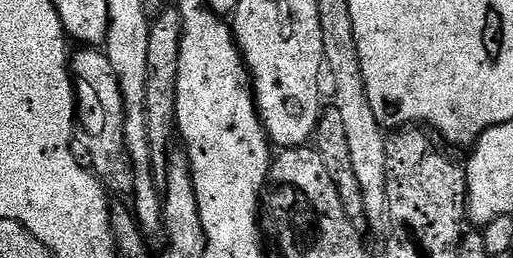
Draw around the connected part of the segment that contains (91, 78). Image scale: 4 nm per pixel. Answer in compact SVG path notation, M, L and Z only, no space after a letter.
M84 46L81 52L71 57L70 71L74 77L76 90L76 115L78 117L78 128L84 131L84 144L88 147L88 156L92 159L91 171L97 180L104 185L109 193L124 192L131 193L134 186L134 174L132 164L128 161L128 151L124 145L124 99L120 96L120 87L114 74L114 66L110 66L107 55L95 47Z

